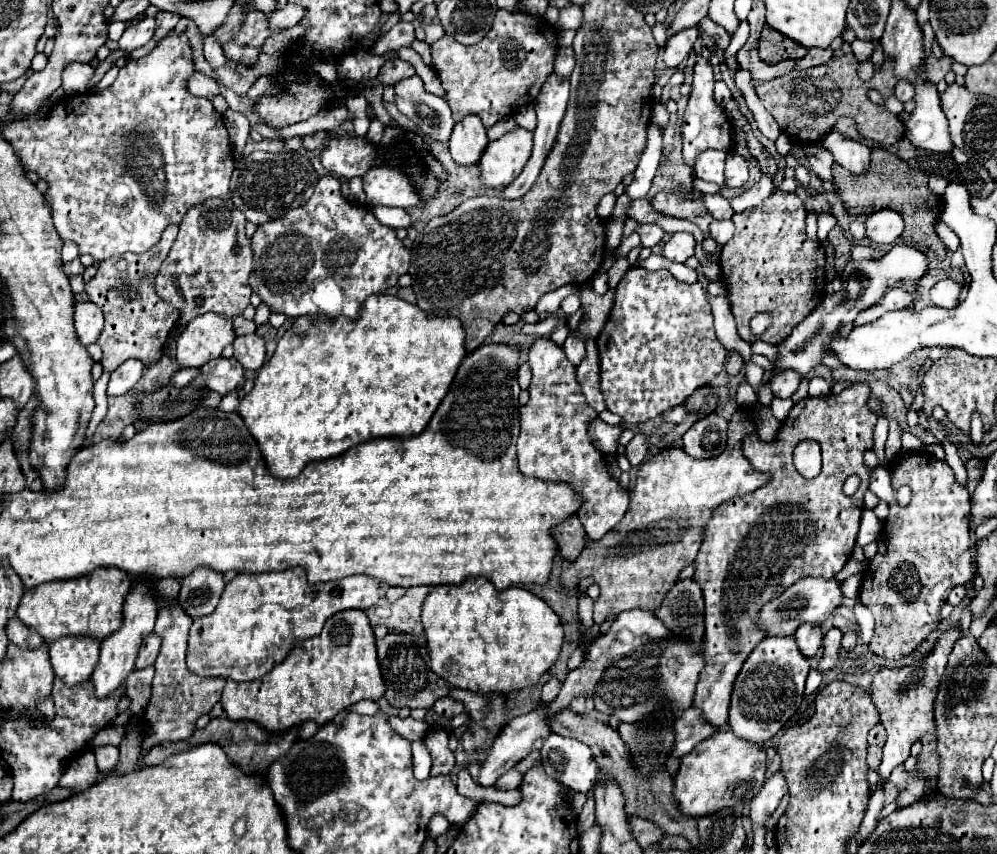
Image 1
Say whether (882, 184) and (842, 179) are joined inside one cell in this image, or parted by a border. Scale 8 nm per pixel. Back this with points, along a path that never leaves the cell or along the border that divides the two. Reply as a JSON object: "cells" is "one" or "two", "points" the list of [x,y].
{"cells":"one","points":[[862,182]]}

